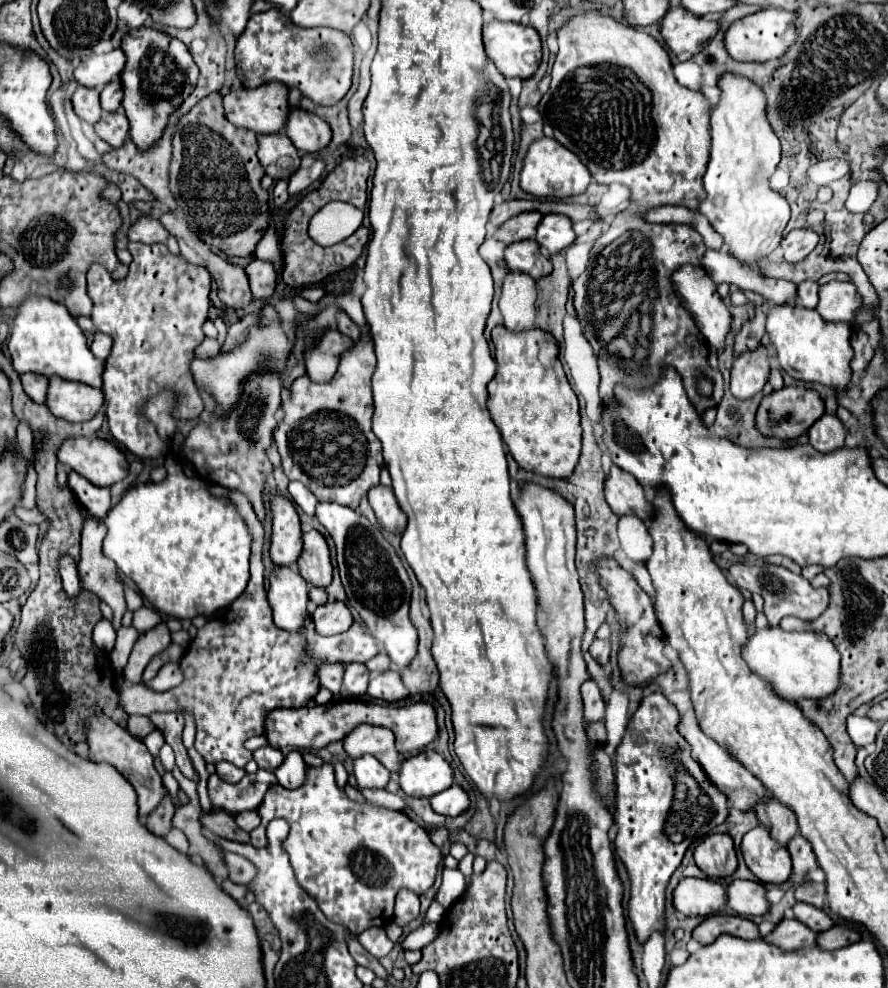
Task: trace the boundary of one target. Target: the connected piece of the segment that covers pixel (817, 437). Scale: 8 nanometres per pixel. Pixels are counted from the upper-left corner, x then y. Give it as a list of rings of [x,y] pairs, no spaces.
[[[824,414],[824,416],[808,430],[810,446],[814,446],[818,452],[832,452],[832,450],[844,446],[846,434],[848,434],[848,430],[846,430],[844,424],[838,420],[838,416],[828,416],[828,414]]]

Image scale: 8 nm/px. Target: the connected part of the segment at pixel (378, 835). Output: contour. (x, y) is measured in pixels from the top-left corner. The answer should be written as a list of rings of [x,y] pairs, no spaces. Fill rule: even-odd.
[[[324,764],[320,768],[308,768],[308,778],[304,786],[296,790],[286,790],[280,784],[272,786],[266,792],[262,804],[258,806],[258,814],[262,822],[256,830],[250,832],[252,846],[256,848],[268,846],[266,824],[272,818],[284,818],[290,824],[290,834],[282,842],[282,846],[290,854],[290,862],[298,882],[318,902],[320,910],[328,920],[346,926],[354,936],[372,926],[390,924],[396,892],[400,888],[408,888],[416,894],[424,894],[434,884],[436,870],[442,860],[442,850],[428,838],[428,832],[424,832],[424,828],[418,822],[410,820],[404,812],[388,810],[382,806],[378,808],[370,802],[360,804],[350,800],[344,794],[344,790],[336,786],[332,764]],[[396,842],[406,842],[406,844],[404,848],[396,848]]]

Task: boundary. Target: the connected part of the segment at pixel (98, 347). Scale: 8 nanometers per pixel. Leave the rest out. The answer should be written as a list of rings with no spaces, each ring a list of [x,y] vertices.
[[[96,332],[96,334],[94,334],[94,342],[92,342],[90,348],[92,348],[92,354],[94,354],[96,358],[104,360],[104,358],[110,354],[110,350],[112,350],[112,340],[110,340],[108,334]]]

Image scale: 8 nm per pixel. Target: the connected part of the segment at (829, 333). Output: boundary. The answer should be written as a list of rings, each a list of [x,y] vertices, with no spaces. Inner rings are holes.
[[[782,304],[774,306],[768,312],[766,332],[770,334],[770,342],[776,348],[776,356],[780,366],[796,380],[802,382],[820,382],[834,390],[838,396],[846,390],[852,368],[850,362],[854,358],[854,350],[850,346],[852,326],[846,322],[826,322],[816,310],[808,310],[804,306]]]

